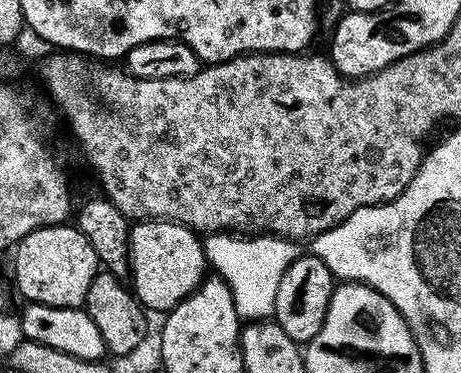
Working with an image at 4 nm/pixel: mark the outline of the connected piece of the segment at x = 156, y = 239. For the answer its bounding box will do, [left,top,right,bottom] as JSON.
[129,220,207,314]

